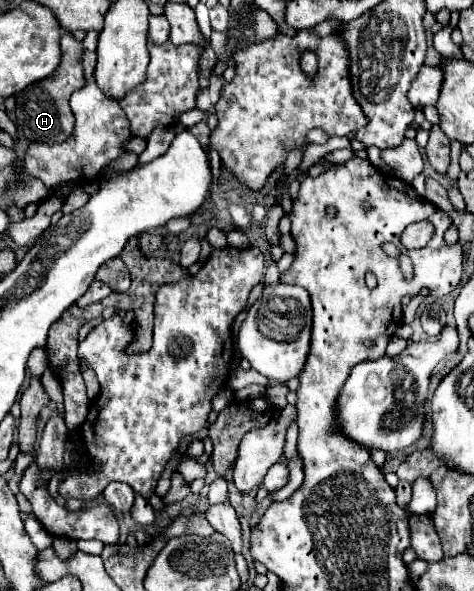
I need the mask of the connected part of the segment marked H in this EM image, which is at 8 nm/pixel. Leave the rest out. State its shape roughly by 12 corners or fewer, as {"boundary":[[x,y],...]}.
{"boundary":[[60,40],[48,78],[16,94],[16,126],[32,142],[58,144],[74,130],[68,100],[86,84],[82,42]]}

